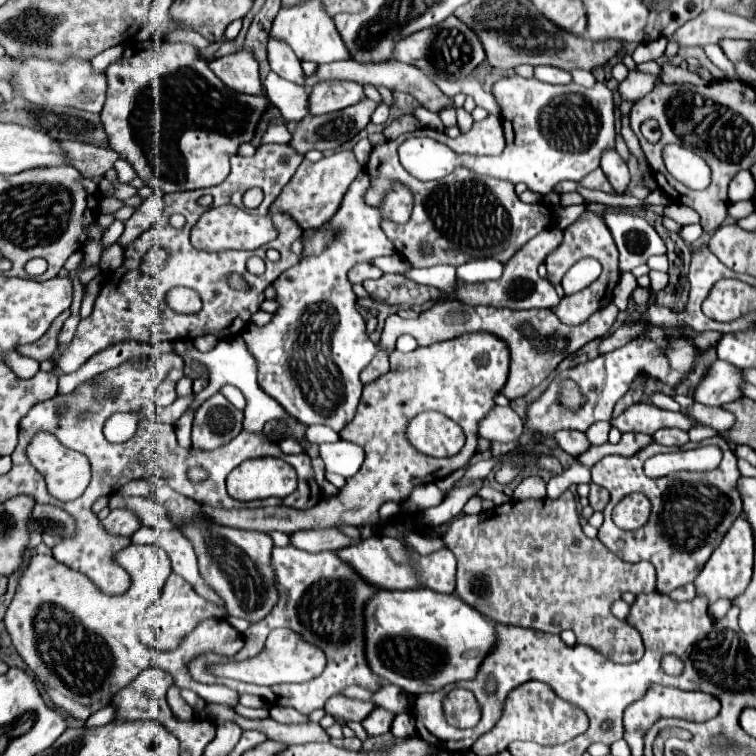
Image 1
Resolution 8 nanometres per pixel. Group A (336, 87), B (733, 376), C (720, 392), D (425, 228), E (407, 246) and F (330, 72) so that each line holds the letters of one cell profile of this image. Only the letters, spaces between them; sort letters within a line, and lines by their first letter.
A
B C
D E
F

